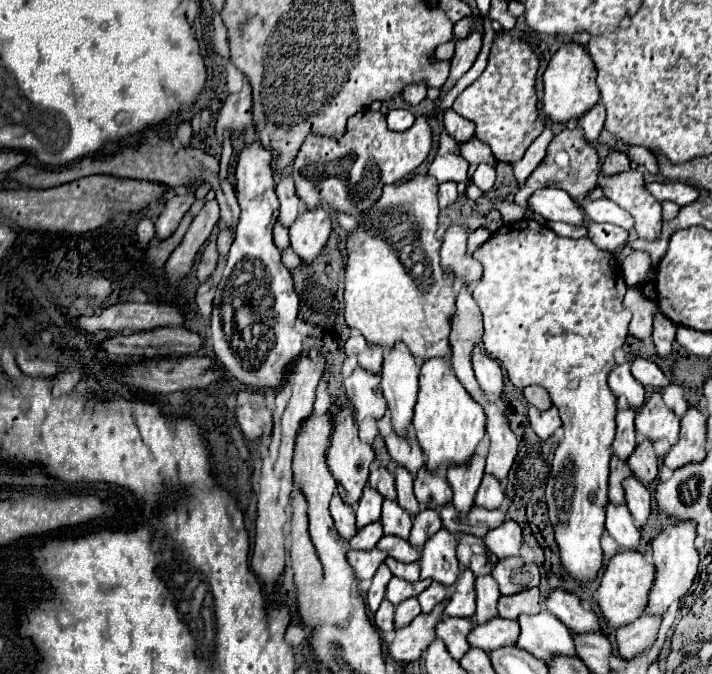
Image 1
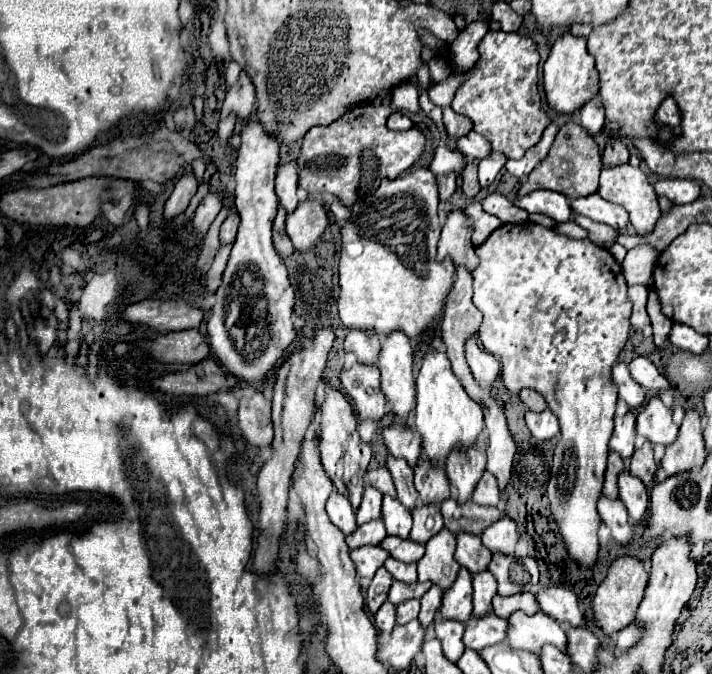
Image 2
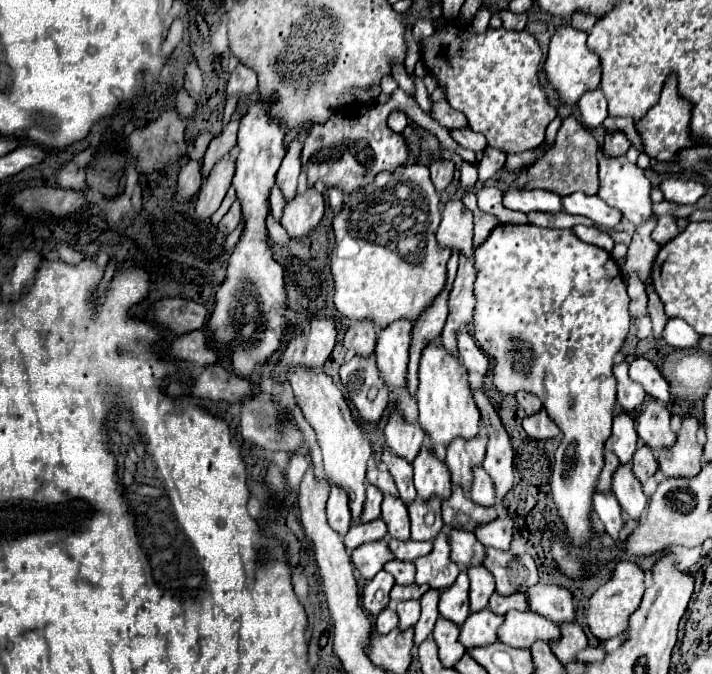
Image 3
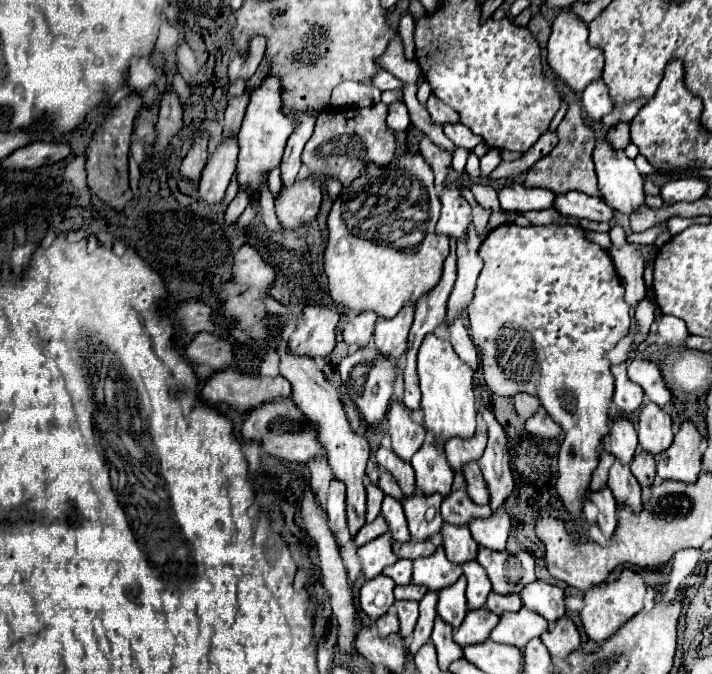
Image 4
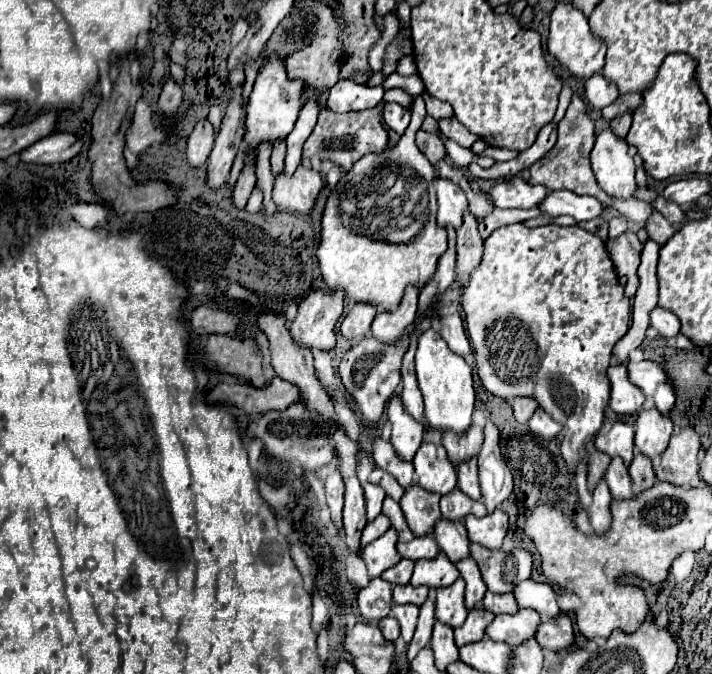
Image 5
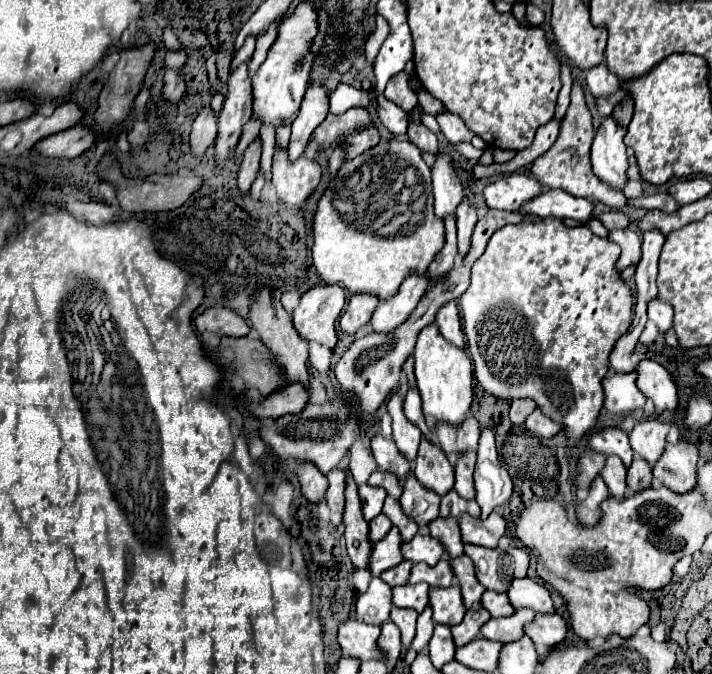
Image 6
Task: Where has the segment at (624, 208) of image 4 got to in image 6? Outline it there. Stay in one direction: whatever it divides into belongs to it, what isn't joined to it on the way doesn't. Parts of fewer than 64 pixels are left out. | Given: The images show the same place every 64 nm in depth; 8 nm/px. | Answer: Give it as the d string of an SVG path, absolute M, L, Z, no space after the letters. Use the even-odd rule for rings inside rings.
M612 116L604 118L592 142L592 170L610 188L624 190L628 184L628 154L624 146L626 130Z

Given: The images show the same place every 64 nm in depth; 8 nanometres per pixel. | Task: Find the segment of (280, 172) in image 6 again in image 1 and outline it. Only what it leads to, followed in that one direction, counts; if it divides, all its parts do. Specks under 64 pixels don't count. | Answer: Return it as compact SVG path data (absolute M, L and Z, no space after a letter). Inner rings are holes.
M322 208L304 212L290 228L290 246L304 264L312 264L322 254L330 232L330 218Z

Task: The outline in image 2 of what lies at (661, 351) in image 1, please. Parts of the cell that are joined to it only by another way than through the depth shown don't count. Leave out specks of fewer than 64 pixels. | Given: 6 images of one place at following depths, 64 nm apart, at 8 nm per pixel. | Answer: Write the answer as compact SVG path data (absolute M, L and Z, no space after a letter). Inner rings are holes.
M650 288L650 294L648 294L648 314L652 320L652 328L654 328L654 344L662 350L670 338L672 322L662 314L658 294L654 292L654 288Z

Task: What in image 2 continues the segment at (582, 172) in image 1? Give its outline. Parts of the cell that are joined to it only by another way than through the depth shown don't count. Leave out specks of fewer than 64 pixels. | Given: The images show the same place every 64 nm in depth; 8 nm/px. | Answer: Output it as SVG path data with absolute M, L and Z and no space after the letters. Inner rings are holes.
M568 122L556 134L556 140L550 146L548 156L528 174L528 180L520 186L518 196L522 198L522 196L534 192L536 188L548 188L548 190L562 192L570 200L572 198L582 198L582 196L597 192L600 170L602 170L602 160L600 160L600 152L598 152L598 146L596 146L594 138L588 136L586 130L580 124Z

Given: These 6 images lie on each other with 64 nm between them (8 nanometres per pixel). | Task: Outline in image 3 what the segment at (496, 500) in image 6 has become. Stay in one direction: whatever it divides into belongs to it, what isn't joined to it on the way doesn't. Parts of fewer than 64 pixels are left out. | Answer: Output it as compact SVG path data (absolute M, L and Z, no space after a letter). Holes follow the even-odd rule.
M472 388L472 398L478 404L478 408L482 412L482 422L490 434L486 460L484 460L482 468L490 474L494 488L496 488L496 500L500 502L506 496L506 492L512 488L512 482L514 482L514 474L512 474L514 448L512 448L510 436L502 424L502 418L498 414L498 410L492 406L490 398L480 388Z

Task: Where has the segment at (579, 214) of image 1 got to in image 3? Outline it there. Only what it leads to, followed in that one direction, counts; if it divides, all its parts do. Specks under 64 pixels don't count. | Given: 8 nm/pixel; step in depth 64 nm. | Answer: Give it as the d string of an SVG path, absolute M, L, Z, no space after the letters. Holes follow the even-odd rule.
M510 190L504 194L504 206L520 212L562 212L562 198L550 190Z

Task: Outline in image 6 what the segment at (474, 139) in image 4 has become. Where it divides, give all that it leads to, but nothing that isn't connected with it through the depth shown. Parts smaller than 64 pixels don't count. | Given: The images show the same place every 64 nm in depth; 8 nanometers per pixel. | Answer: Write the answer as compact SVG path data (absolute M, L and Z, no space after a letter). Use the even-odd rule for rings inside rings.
M450 112L438 114L436 120L438 120L438 124L440 124L440 130L442 130L444 136L448 138L448 142L452 142L452 144L470 142L470 140L474 138L472 130L468 130L468 128L464 126L464 122L462 122L458 116L450 114Z

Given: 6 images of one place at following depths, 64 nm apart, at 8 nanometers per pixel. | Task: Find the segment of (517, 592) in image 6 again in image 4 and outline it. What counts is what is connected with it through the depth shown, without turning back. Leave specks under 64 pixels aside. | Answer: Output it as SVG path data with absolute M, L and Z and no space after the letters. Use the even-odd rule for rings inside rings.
M536 580L524 586L520 596L526 608L538 612L548 622L556 622L566 616L566 602L564 602L566 596L564 596L564 590L558 586Z

